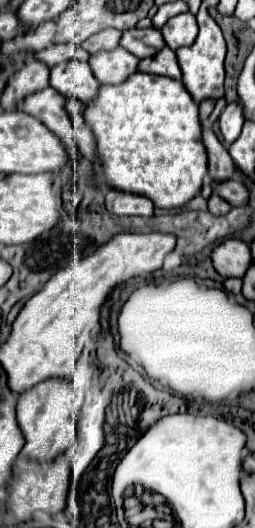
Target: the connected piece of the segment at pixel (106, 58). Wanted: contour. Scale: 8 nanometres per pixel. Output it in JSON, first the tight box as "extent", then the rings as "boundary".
{"extent":[88,48,138,84],"boundary":[[[124,48],[96,52],[88,58],[88,64],[100,84],[118,84],[138,70],[138,58]]]}

